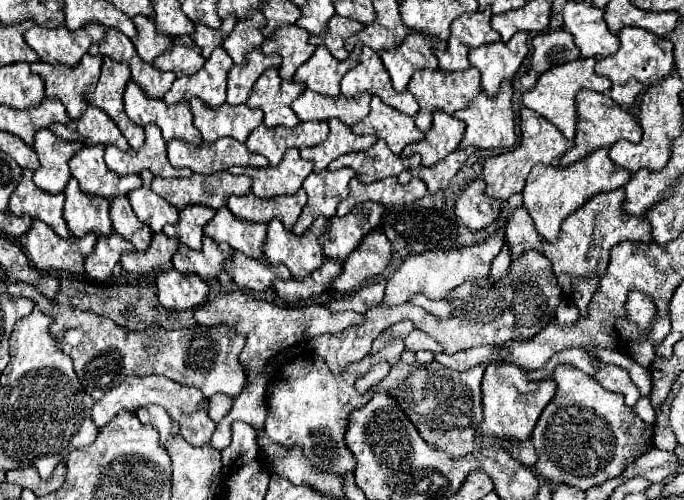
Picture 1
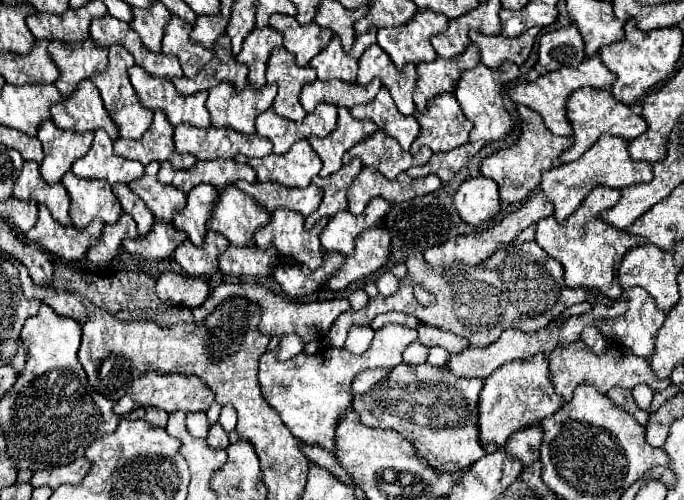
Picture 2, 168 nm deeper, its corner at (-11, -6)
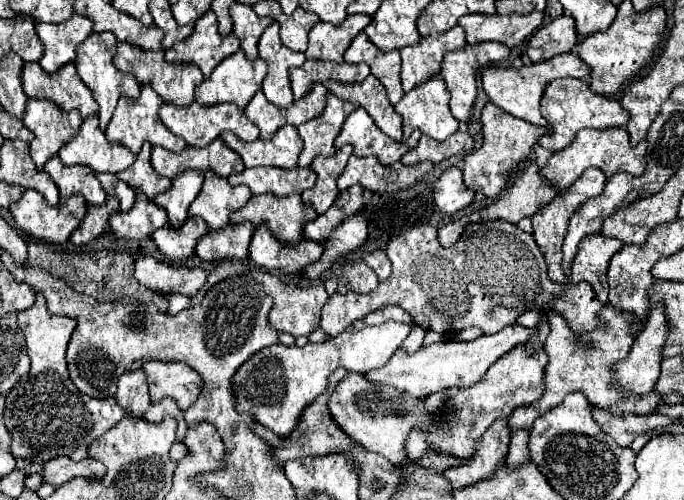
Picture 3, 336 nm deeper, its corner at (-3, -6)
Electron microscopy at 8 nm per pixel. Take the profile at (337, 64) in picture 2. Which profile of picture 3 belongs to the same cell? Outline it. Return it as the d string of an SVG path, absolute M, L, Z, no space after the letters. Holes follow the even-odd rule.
M349 15L343 25L327 25L319 21L309 33L309 47L305 51L307 59L325 59L325 61L343 61L345 49L361 33L373 17L367 15Z

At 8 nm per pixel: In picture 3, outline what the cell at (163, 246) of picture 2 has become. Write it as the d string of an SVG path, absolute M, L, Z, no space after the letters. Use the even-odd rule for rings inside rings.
M137 193L135 205L127 213L113 213L109 217L109 225L117 237L127 239L147 239L151 233L163 225L169 225L167 213L163 213L163 207L155 205L153 201L147 201L143 193Z

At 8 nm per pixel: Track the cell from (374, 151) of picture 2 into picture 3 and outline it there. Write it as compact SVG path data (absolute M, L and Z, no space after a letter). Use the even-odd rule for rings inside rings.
M357 107L351 115L347 115L341 133L335 139L335 147L343 147L345 143L353 145L353 153L357 157L377 157L383 165L391 165L399 161L409 149L417 146L422 133L415 130L408 141L395 141L387 137L367 115L363 107Z

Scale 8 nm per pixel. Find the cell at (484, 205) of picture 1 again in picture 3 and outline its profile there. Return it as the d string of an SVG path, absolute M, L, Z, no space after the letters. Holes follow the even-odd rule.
M449 167L443 171L443 175L433 183L433 201L441 213L455 213L471 205L473 201L473 191L463 185L461 169L459 167Z

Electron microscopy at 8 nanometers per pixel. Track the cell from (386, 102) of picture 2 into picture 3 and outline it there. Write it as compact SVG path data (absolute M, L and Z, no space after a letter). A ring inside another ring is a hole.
M369 75L361 83L341 83L341 81L325 81L325 87L339 95L345 101L353 101L355 105L361 105L367 109L367 113L373 117L375 125L395 141L401 141L401 117L395 113L393 105L387 99L387 91L375 79Z

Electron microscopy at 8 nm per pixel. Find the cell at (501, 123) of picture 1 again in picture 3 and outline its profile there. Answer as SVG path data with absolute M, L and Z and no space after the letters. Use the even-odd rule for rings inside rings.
M485 41L485 43L479 43L479 45L469 45L467 43L463 49L445 53L443 63L441 63L441 77L445 79L447 91L451 95L449 109L451 109L451 113L453 113L455 119L459 119L463 123L469 121L469 115L471 115L475 97L477 97L477 73L483 67L491 65L491 63L497 63L497 61L507 59L507 55L509 55L509 49L505 45L499 45L497 41Z

